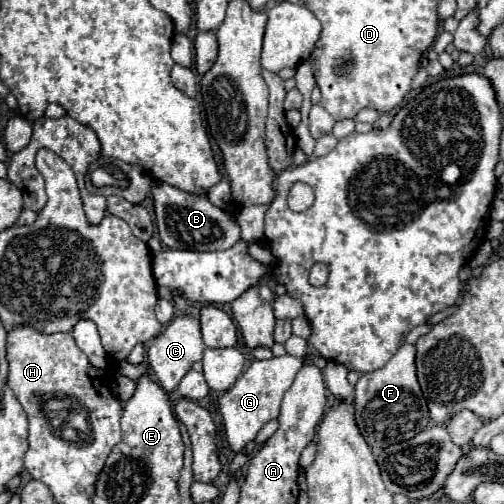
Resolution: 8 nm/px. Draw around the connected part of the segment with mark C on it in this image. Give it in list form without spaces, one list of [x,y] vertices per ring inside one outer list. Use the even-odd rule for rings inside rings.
[[[178,315],[172,319],[172,323],[164,329],[162,335],[158,335],[156,339],[150,341],[150,347],[148,347],[150,371],[154,371],[162,389],[166,393],[172,393],[178,387],[178,383],[182,381],[182,377],[190,371],[190,367],[202,359],[204,349],[206,349],[206,345],[202,341],[198,319],[192,315]]]

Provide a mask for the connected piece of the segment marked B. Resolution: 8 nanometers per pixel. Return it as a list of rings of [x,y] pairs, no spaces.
[[[154,183],[152,199],[156,207],[156,225],[160,239],[170,249],[190,249],[190,251],[218,251],[230,249],[240,241],[240,229],[236,221],[228,217],[226,211],[214,207],[206,195],[184,193],[168,183]]]

